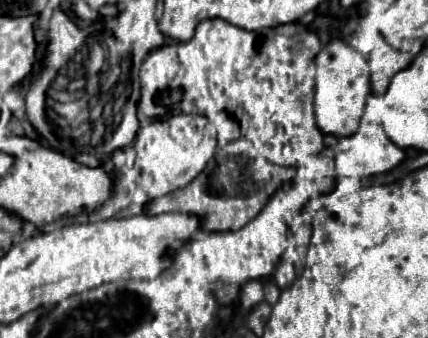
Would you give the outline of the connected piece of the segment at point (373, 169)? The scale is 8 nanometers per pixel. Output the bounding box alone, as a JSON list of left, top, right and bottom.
[332,121,404,179]

